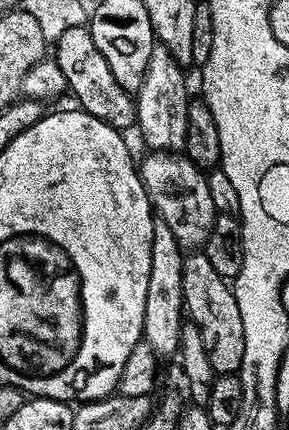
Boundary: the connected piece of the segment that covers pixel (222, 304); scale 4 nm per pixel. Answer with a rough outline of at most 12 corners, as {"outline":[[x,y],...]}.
{"outline":[[205,253],[184,258],[184,311],[215,376],[244,361],[233,286]]}

